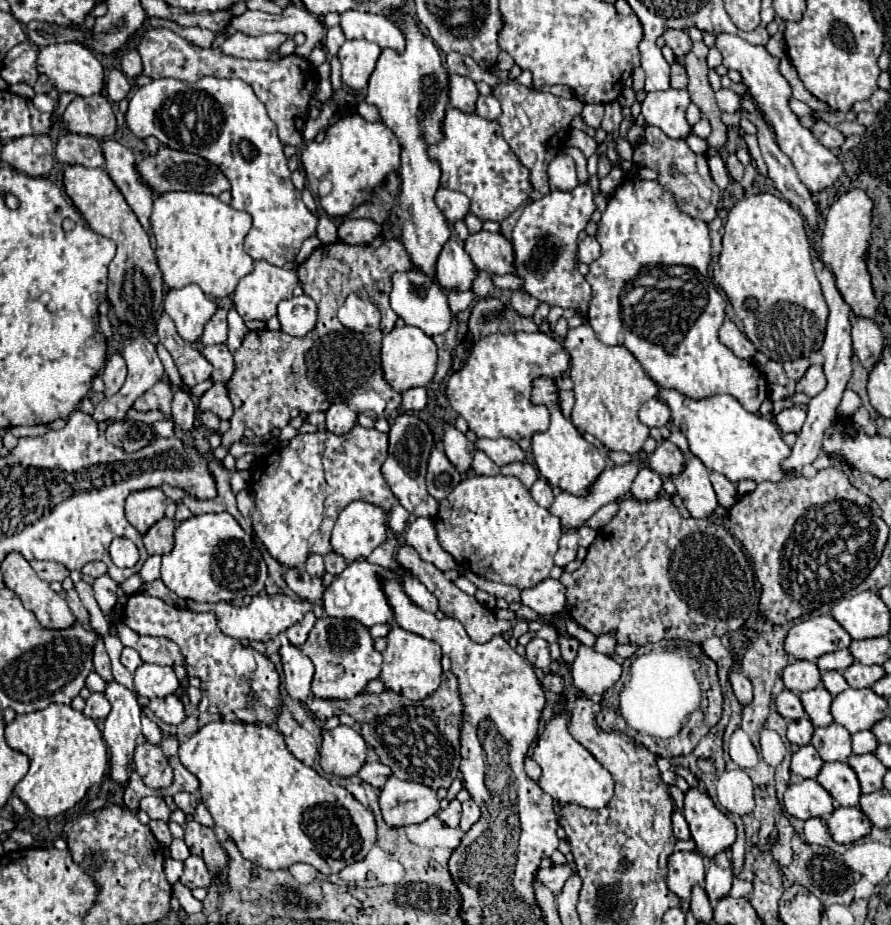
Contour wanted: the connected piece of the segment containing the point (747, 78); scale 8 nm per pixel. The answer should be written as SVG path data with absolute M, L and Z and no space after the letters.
M718 34L716 48L724 56L724 66L728 70L738 70L742 74L742 82L748 86L748 92L754 98L754 102L758 102L762 116L768 120L768 124L772 124L772 128L776 132L776 142L780 144L780 150L792 160L804 186L810 192L818 192L822 188L832 186L838 180L838 176L842 174L842 164L828 148L824 148L812 136L810 130L802 128L802 124L798 122L798 116L788 108L788 100L792 94L790 94L788 82L778 72L778 58L770 56L764 46L752 46L736 34Z

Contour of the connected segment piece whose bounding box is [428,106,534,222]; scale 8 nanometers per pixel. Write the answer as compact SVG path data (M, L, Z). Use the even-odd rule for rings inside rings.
M448 106L442 120L442 140L428 146L428 156L442 168L440 186L466 194L470 200L470 212L482 222L502 222L524 204L534 190L528 180L530 172L518 162L516 154L502 138L498 122L486 120L474 112L466 114Z

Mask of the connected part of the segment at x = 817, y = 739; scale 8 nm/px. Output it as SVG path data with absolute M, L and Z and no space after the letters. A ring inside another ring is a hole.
M830 724L824 728L816 728L812 734L812 746L818 750L824 762L846 762L852 754L850 748L850 732L840 724Z

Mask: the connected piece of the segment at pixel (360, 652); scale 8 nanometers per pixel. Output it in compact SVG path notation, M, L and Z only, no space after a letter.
M320 618L316 620L308 640L300 646L300 650L312 660L316 666L316 674L312 680L312 694L316 698L352 698L364 692L366 684L380 676L382 654L374 650L374 640L356 620L336 620L336 618Z

